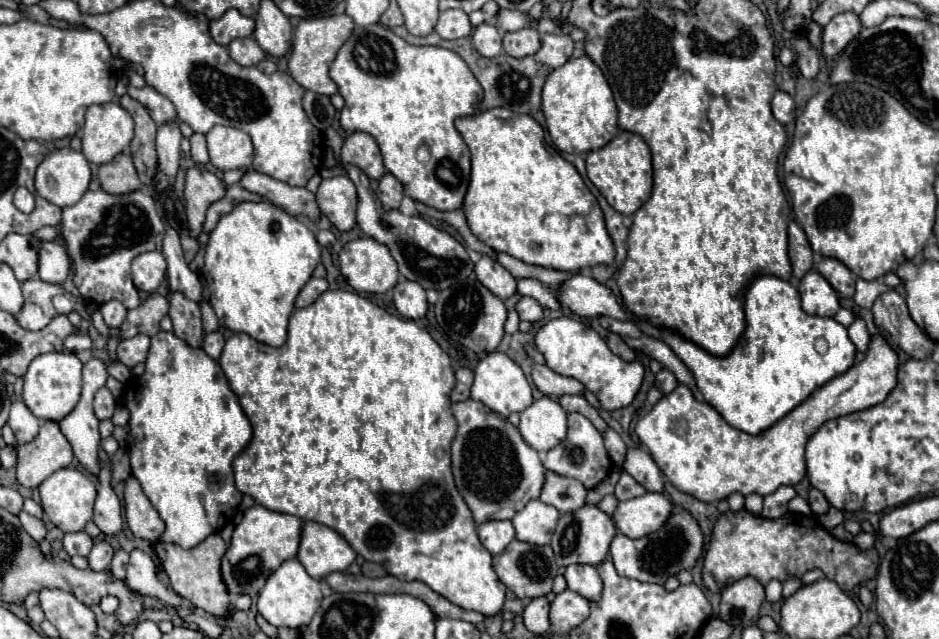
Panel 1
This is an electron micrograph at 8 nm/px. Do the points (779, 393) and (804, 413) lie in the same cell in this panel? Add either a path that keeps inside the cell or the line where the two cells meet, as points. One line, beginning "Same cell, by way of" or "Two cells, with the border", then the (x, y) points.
Two cells, with the border (763, 431), (774, 425), (782, 417), (785, 417), (790, 411), (793, 411), (816, 389), (819, 389), (824, 383), (828, 382)

